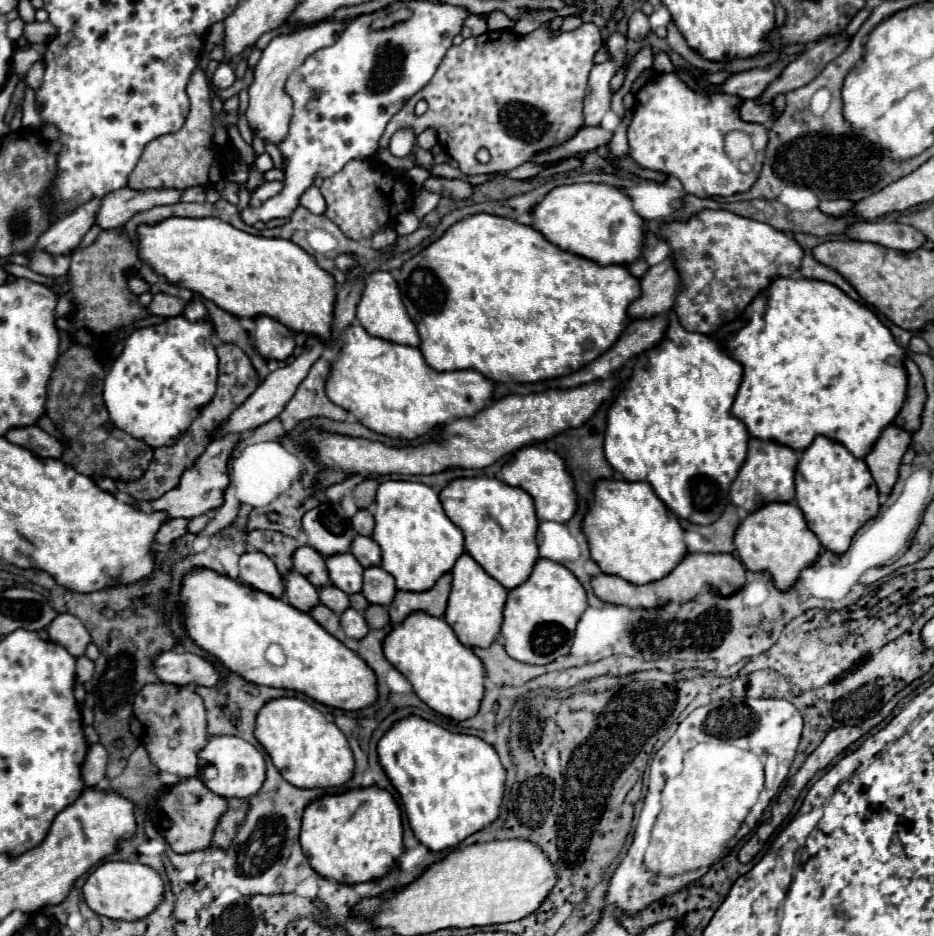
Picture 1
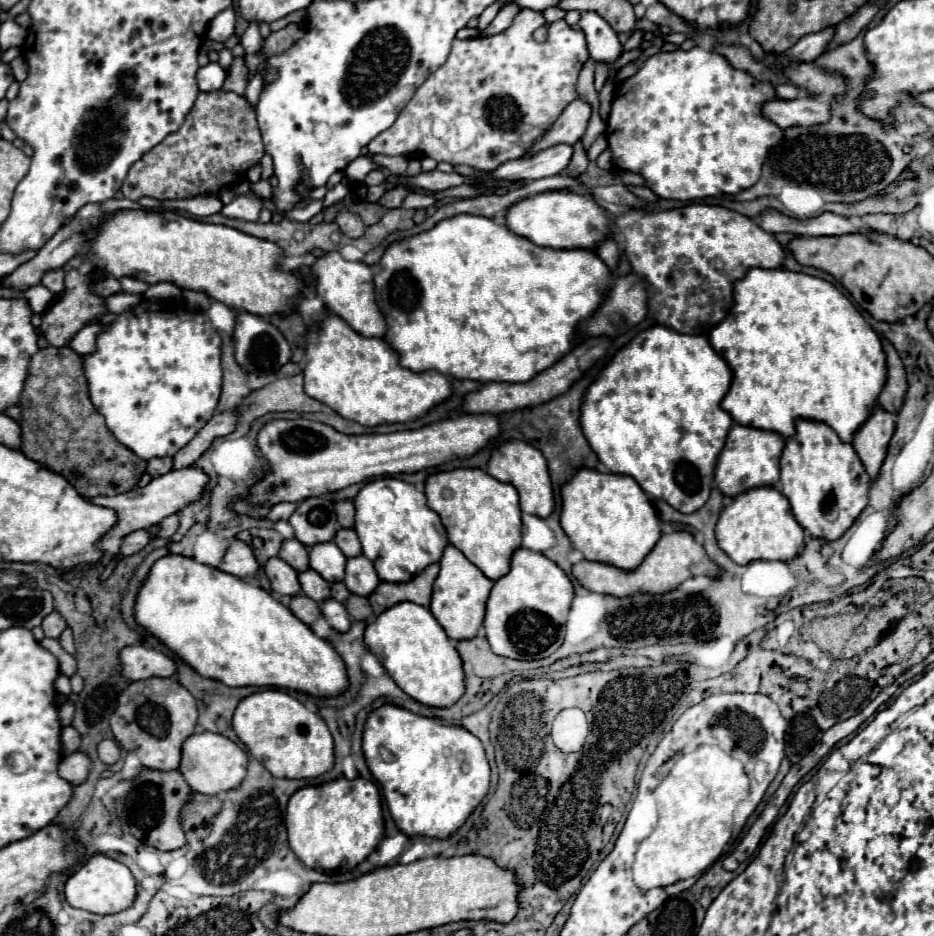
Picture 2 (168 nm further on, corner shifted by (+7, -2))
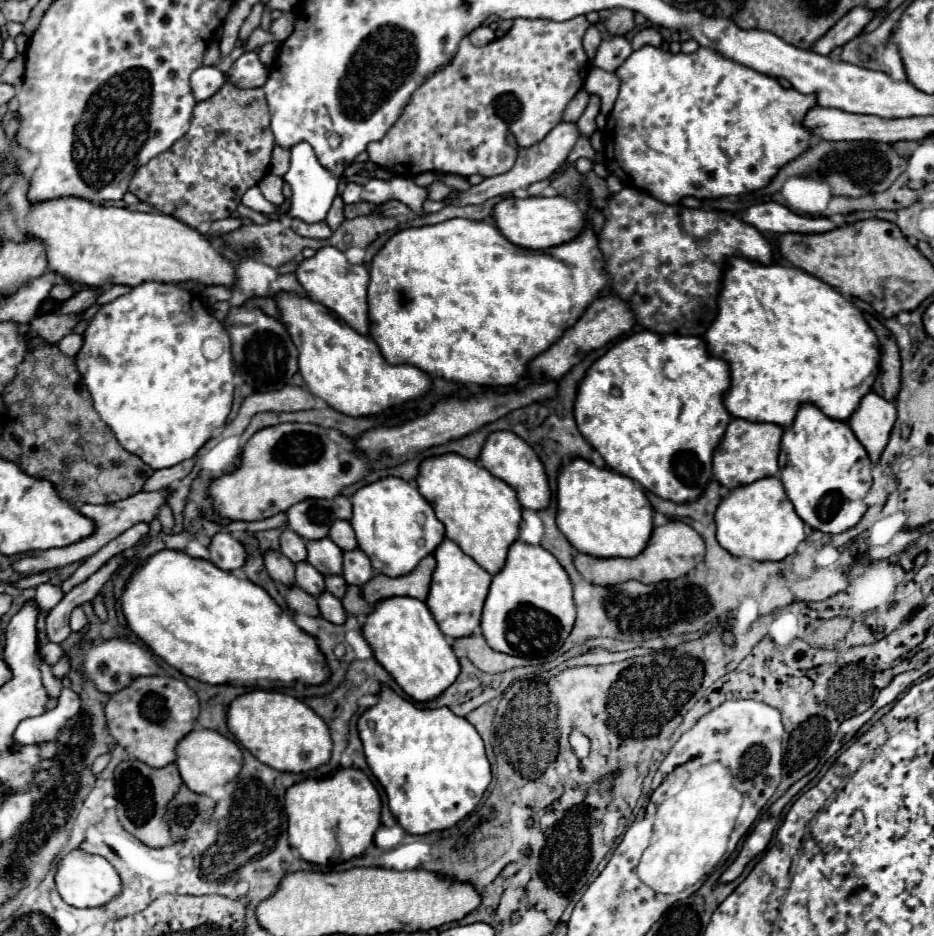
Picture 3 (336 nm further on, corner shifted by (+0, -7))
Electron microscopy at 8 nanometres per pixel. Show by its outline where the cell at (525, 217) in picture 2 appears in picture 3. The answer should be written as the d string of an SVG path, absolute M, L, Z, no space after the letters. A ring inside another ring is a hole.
M557 195L557 197L527 197L527 199L507 197L495 205L493 217L495 217L497 229L511 243L525 247L525 249L537 249L537 251L577 239L587 225L587 215L579 209L579 205L571 199L561 197L561 195Z

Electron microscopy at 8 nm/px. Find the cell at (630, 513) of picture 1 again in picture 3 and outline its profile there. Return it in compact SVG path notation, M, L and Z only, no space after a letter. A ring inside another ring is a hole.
M573 459L569 465L561 467L557 485L557 527L579 553L589 553L591 557L633 557L633 553L645 549L645 541L649 541L649 533L655 529L653 507L645 491L633 479L611 469L599 469L585 459Z

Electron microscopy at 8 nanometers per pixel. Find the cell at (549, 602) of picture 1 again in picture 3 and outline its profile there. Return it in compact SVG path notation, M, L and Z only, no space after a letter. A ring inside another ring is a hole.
M515 541L505 567L493 575L483 607L483 635L491 649L517 657L547 657L557 653L575 623L573 585L561 563L543 547Z

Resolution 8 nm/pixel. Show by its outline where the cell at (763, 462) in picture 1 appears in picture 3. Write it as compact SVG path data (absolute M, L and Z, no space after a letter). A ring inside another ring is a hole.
M733 419L725 431L723 441L719 443L719 447L713 453L715 479L727 489L737 489L737 487L749 485L765 477L777 477L779 475L777 457L781 451L781 437L783 437L783 427L779 425Z

